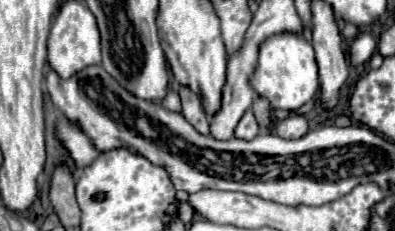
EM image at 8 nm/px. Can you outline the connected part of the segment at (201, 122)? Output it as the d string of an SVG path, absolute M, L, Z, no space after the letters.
M180 88L180 100L182 100L182 116L204 136L210 134L210 120L202 112L198 96L190 92L190 88Z

